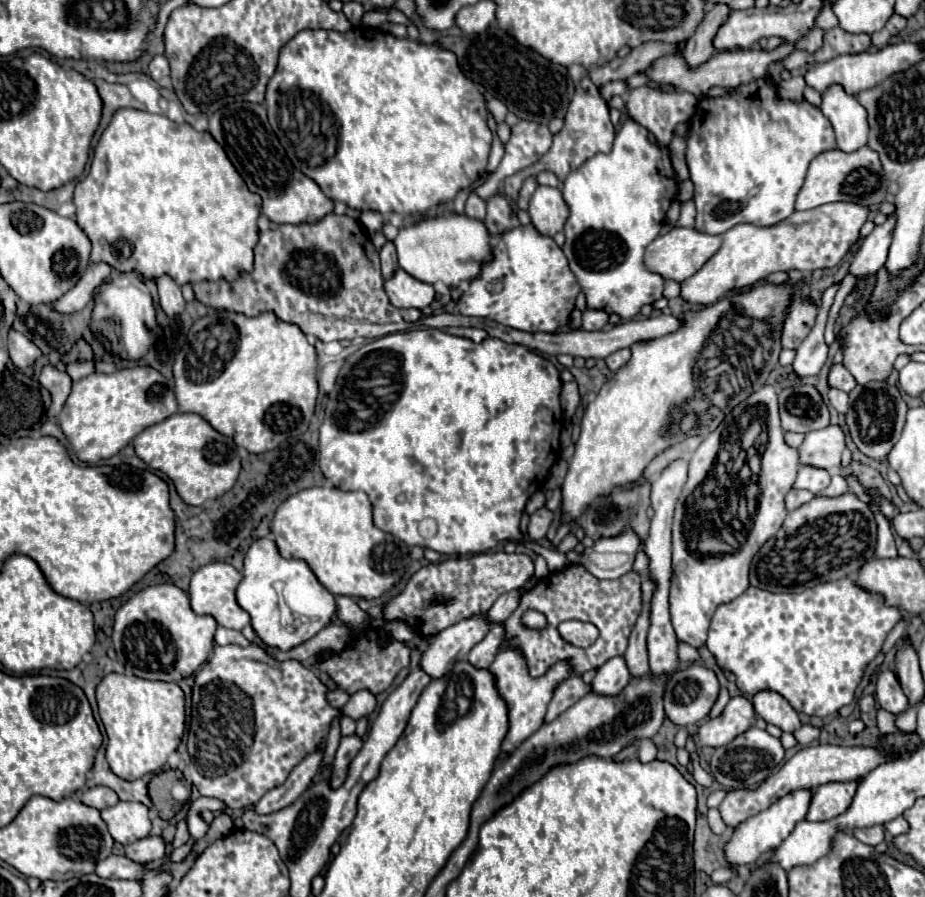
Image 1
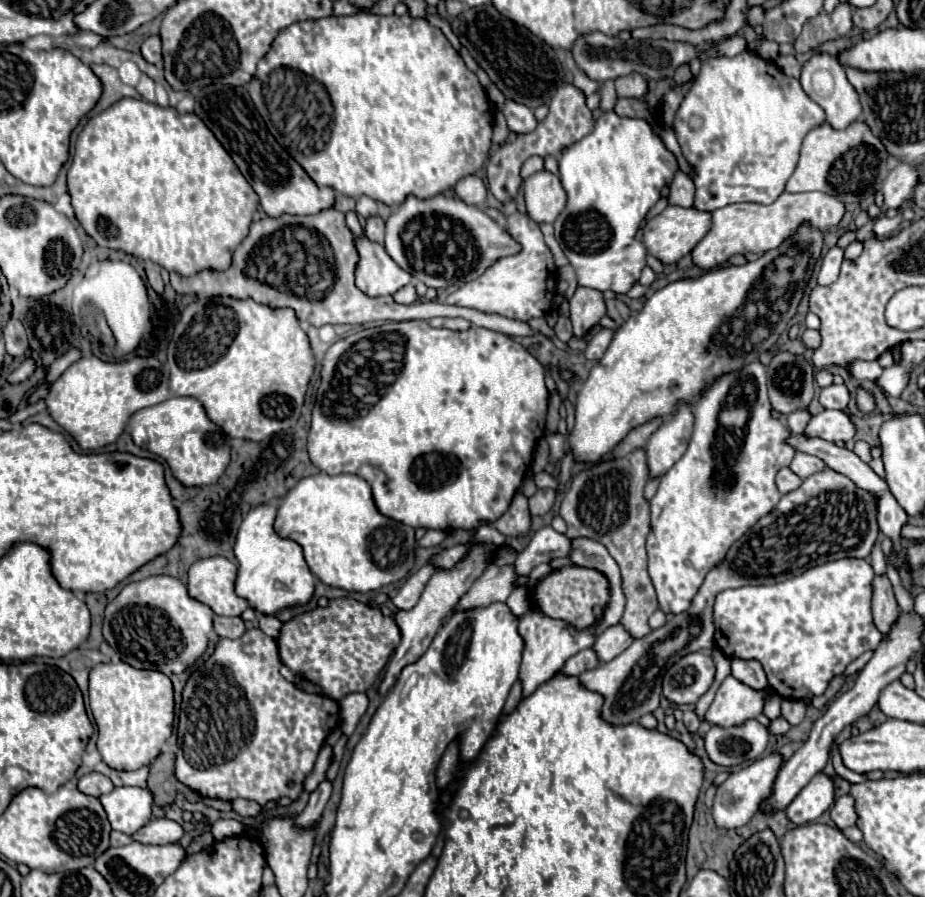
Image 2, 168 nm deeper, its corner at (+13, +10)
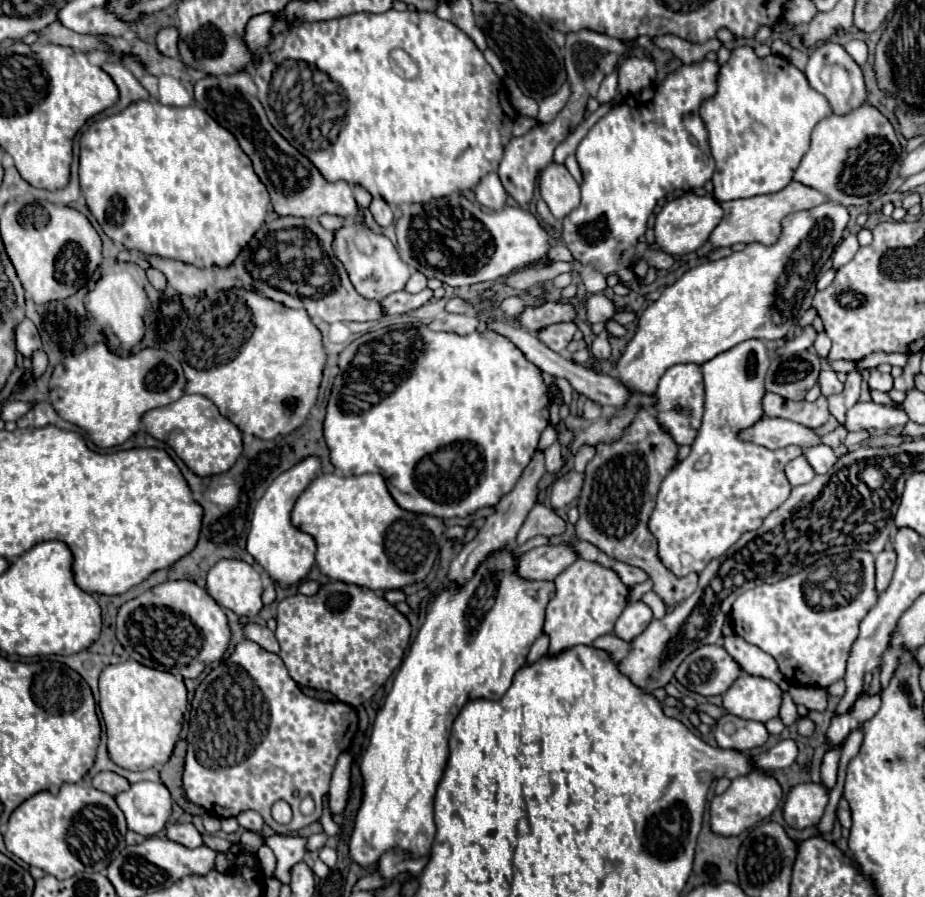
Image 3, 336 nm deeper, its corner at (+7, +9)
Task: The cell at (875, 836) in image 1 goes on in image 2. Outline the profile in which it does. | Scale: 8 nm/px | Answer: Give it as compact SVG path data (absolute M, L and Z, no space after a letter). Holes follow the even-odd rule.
M842 795L840 799L836 799L834 807L830 809L830 817L832 817L832 821L834 821L840 829L846 829L846 827L856 825L858 813L856 813L856 809L854 809L854 799L852 799L850 795Z

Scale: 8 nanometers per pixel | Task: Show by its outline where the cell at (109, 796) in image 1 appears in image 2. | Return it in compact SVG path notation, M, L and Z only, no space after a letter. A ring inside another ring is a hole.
M88 773L84 777L78 779L78 789L84 793L84 795L92 795L92 797L100 797L104 793L110 793L114 789L112 781L106 777L106 775L100 775L100 773Z

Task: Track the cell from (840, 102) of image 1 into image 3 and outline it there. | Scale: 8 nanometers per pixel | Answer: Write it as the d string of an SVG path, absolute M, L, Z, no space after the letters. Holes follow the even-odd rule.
M836 42L818 44L816 50L808 58L804 74L810 82L810 86L828 98L834 114L848 114L850 110L854 110L866 102L866 88L864 88L862 70L852 60L852 56Z

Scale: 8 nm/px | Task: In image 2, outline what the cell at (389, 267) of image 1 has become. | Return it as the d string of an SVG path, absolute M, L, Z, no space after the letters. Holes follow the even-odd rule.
M370 217L364 225L364 235L374 243L384 243L384 221L382 221L382 217Z

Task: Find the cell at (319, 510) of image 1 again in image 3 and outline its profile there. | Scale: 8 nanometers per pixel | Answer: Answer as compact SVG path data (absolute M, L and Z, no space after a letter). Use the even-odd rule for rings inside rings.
M320 474L296 500L292 510L292 524L316 538L316 566L322 574L332 580L342 580L346 584L356 584L370 590L392 590L422 582L438 558L446 528L442 518L400 508L390 496L382 474L362 474L350 478L340 474Z

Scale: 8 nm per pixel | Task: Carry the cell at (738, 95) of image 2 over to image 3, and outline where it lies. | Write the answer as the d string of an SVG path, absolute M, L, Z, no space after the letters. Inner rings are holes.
M740 46L732 50L730 60L720 68L718 92L702 104L700 114L706 122L710 150L716 160L716 172L712 176L714 198L726 202L758 194L772 194L788 186L796 166L808 152L812 128L822 118L832 114L832 108L828 106L828 100L820 92L808 86L804 72L792 66L786 58L774 54L758 58L750 46Z

